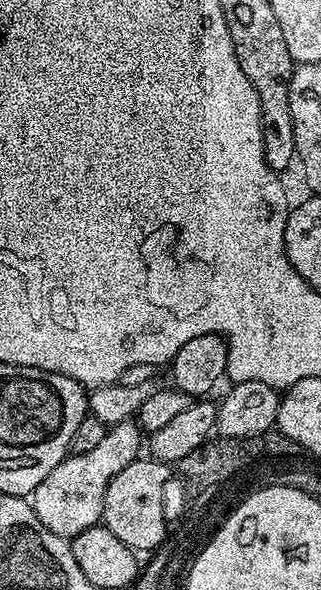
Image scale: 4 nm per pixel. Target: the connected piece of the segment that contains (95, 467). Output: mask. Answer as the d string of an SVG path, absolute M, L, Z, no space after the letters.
M128 421L108 426L105 438L89 449L89 453L68 454L29 496L31 508L37 513L41 525L68 541L77 533L85 533L85 529L96 526L103 517L105 489L109 489L109 481L117 477L125 465L140 458L142 443L144 446L145 435L138 422Z

